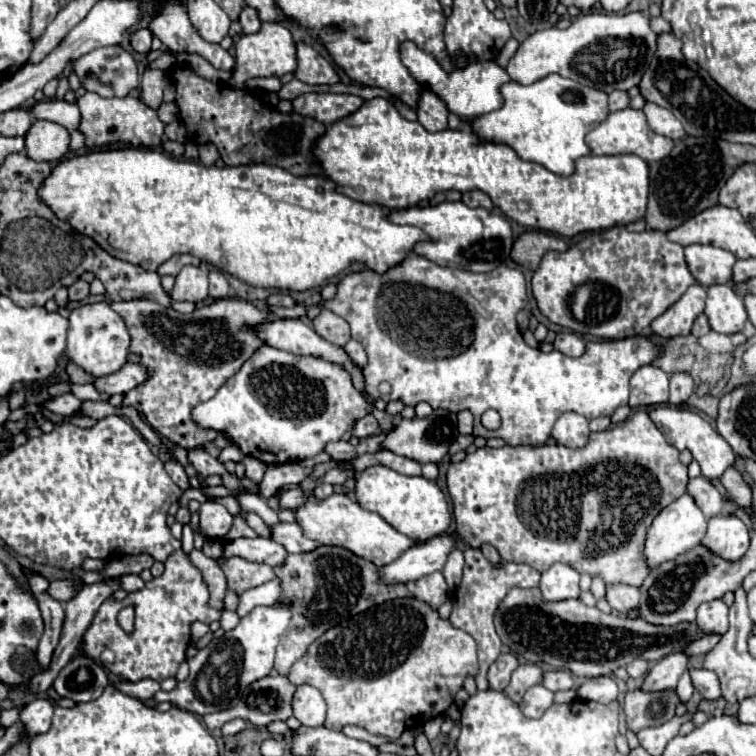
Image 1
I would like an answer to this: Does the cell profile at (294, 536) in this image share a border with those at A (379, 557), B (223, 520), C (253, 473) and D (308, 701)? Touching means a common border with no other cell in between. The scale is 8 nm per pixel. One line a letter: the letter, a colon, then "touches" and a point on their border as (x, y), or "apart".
A: touches (305, 534)
B: apart
C: apart
D: apart

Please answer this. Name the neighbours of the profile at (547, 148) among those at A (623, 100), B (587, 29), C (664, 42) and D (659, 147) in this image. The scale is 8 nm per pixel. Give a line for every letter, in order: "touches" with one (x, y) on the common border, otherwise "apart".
A: touches (607, 103)
B: touches (562, 76)
C: apart
D: touches (592, 130)

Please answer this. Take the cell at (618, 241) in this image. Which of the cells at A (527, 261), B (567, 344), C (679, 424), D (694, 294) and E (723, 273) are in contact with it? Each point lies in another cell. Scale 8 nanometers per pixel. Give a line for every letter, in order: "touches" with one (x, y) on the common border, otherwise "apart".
A: touches (547, 252)
B: touches (576, 332)
C: apart
D: touches (673, 302)
E: touches (688, 267)

